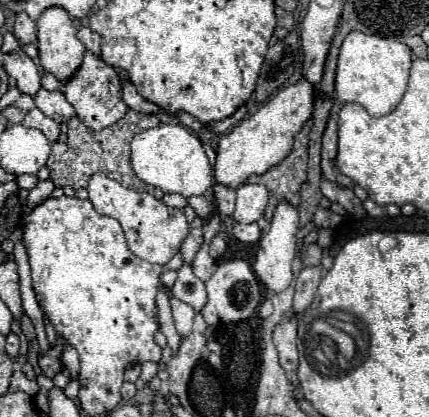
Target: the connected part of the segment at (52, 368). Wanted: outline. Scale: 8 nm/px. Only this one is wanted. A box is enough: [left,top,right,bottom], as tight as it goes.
[39,338,65,378]

